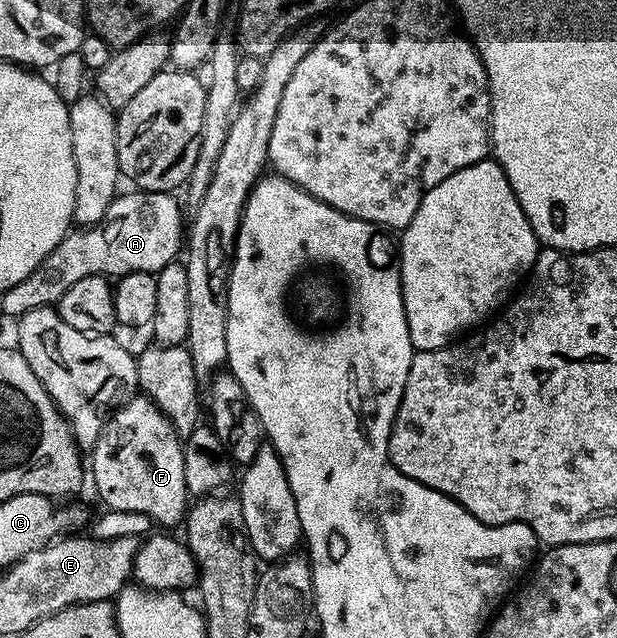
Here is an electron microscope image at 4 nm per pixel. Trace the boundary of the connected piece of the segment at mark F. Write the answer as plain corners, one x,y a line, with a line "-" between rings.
135,394
126,401
120,408
115,408
110,413
106,424
102,428
100,438
96,442
96,446
92,449
88,456
88,472
94,475
94,488
98,491
98,496
103,500
105,507
112,511
134,511
136,514
146,514
155,525
160,524
178,524
183,523
186,509
188,507
188,493
186,491
186,483
184,482
184,454
182,453
182,440
178,431
168,422
166,415
150,400
145,394

